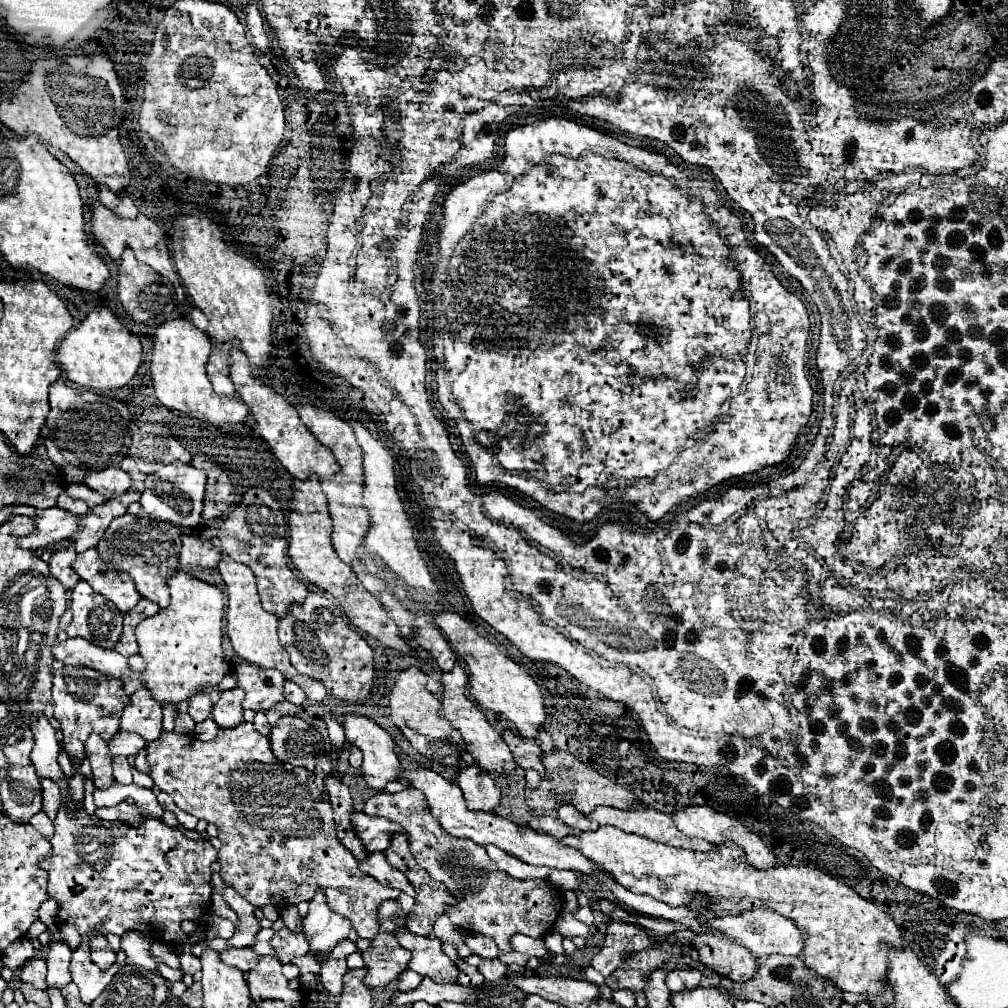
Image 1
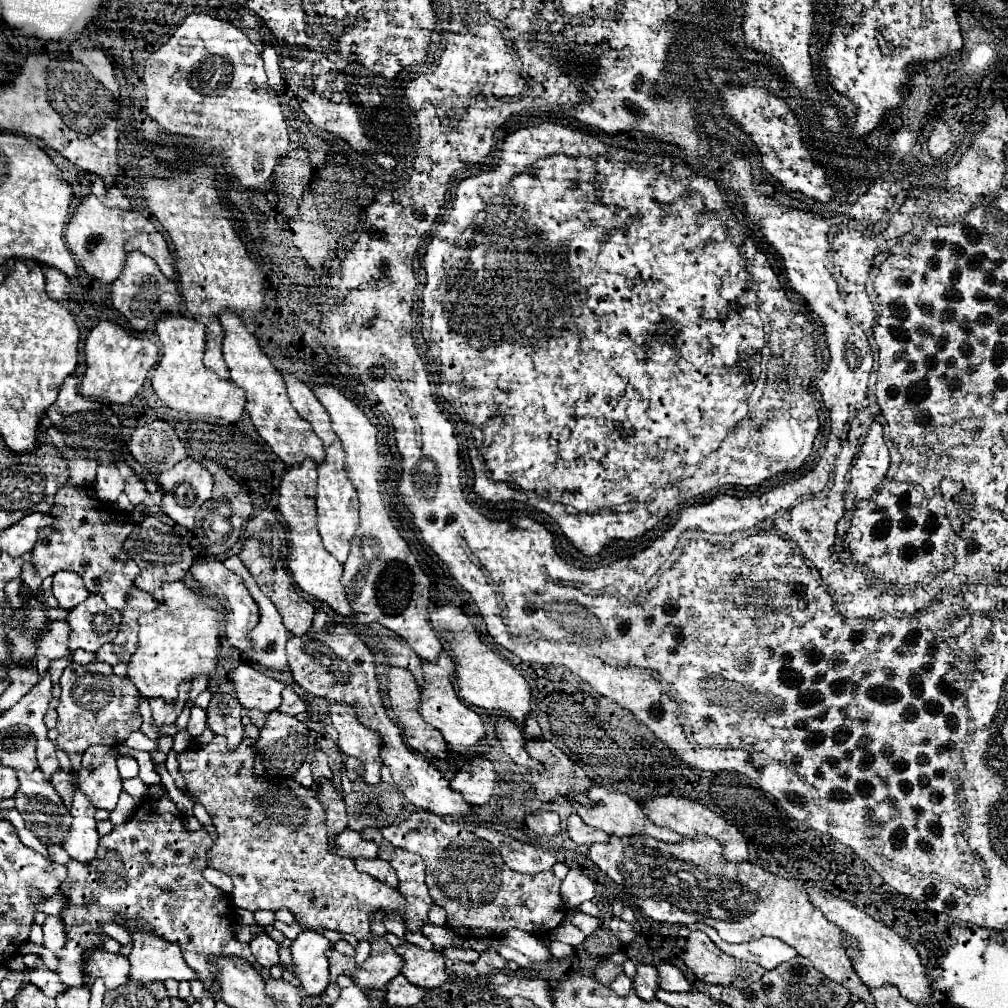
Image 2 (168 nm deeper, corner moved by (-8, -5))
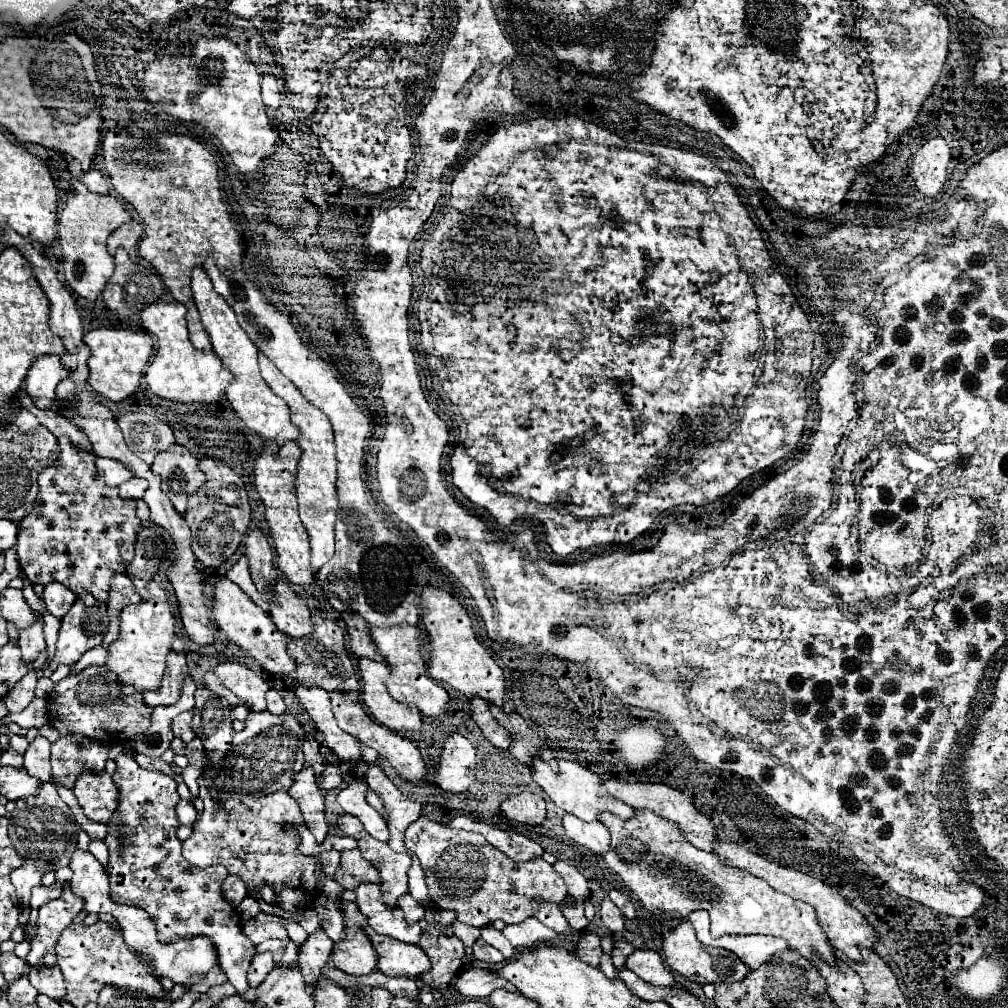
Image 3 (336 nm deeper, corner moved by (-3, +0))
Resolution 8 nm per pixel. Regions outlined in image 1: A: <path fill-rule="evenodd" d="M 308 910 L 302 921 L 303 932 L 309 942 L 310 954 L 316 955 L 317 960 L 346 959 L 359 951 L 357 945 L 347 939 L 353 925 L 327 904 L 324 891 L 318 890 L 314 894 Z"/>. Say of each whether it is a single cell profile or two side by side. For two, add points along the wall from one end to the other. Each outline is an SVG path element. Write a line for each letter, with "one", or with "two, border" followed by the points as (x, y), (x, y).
A: two, border (346, 939), (343, 938), (326, 953), (318, 953), (316, 955)

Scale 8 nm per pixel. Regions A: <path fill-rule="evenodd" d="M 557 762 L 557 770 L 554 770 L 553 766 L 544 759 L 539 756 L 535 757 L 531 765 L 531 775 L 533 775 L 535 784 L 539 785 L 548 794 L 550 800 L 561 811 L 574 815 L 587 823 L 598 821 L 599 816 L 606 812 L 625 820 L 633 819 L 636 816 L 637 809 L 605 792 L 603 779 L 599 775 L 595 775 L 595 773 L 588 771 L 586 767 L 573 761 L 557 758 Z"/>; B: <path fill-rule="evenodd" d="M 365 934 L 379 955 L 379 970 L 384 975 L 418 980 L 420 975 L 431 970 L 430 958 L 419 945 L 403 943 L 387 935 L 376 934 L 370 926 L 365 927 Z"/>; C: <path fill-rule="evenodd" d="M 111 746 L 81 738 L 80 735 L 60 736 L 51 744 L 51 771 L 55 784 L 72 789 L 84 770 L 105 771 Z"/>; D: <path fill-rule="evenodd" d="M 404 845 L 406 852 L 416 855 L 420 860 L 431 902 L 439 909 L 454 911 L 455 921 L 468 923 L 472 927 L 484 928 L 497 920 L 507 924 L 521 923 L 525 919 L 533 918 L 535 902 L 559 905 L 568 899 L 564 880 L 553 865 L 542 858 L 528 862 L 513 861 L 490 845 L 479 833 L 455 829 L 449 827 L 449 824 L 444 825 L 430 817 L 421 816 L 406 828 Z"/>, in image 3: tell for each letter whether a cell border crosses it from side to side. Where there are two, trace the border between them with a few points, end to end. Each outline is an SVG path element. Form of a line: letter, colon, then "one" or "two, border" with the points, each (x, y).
A: one
B: one
C: one
D: one

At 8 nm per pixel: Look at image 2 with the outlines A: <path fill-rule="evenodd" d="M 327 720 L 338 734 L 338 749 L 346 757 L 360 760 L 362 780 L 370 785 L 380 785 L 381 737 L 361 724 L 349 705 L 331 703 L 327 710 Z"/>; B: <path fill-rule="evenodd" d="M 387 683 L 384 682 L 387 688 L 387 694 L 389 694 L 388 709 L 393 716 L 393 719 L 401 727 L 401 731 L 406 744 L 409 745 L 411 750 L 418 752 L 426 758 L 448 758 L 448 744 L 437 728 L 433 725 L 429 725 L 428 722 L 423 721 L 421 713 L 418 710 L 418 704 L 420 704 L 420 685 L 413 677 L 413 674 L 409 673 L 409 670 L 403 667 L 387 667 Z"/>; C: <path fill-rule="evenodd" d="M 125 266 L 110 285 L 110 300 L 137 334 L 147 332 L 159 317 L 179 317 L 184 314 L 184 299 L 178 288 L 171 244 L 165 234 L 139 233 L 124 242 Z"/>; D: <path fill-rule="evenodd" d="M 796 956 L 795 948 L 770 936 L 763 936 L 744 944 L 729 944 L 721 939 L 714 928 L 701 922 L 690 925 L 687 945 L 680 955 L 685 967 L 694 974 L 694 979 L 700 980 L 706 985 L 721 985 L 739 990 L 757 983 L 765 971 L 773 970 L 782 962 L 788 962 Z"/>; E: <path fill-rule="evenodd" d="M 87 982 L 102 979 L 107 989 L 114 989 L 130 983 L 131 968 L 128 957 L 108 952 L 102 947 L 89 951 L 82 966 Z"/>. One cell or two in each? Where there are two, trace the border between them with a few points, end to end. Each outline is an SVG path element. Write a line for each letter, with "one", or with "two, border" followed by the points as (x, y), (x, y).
A: one
B: one
C: two, border (126, 253), (132, 250), (140, 251), (147, 255), (169, 279), (176, 281)
D: two, border (690, 931), (702, 931), (722, 951), (734, 957), (758, 963), (766, 970)
E: one

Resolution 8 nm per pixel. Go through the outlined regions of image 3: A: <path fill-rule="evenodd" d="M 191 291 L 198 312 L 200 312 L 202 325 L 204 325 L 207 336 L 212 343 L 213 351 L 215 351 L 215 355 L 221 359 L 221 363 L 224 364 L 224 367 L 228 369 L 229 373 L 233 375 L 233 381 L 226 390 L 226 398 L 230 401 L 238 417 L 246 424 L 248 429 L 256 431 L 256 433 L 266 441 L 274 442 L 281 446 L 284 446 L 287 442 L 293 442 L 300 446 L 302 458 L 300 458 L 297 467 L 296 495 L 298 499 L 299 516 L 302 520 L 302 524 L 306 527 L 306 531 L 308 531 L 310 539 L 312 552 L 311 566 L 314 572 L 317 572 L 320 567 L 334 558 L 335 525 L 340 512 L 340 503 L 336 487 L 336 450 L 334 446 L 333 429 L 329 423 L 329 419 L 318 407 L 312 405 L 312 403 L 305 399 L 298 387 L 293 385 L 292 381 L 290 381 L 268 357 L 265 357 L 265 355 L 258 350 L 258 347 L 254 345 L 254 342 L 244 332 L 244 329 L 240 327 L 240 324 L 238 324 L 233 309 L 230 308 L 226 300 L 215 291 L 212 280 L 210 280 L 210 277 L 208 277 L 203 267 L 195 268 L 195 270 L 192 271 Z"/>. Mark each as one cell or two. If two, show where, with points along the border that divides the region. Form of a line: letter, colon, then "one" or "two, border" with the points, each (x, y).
A: two, border (260, 351), (257, 356), (259, 373), (287, 405), (290, 419), (299, 428), (297, 442)

